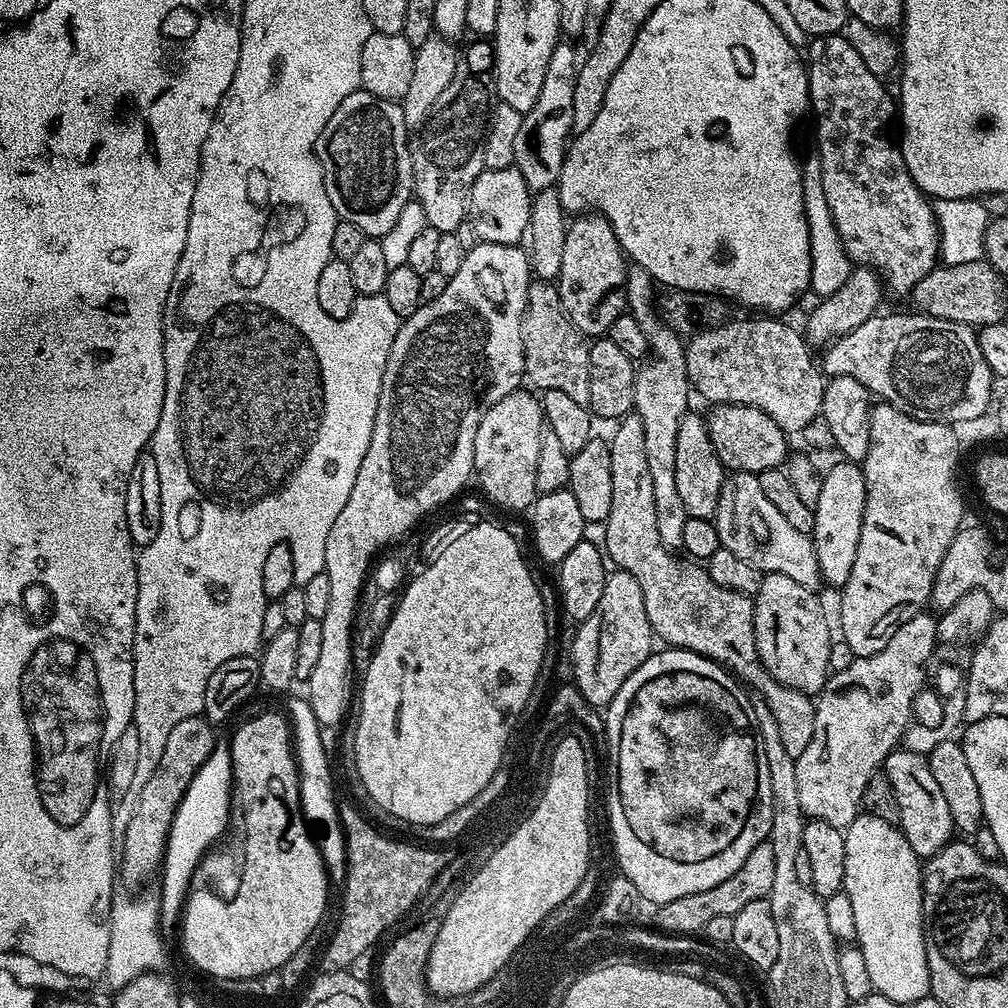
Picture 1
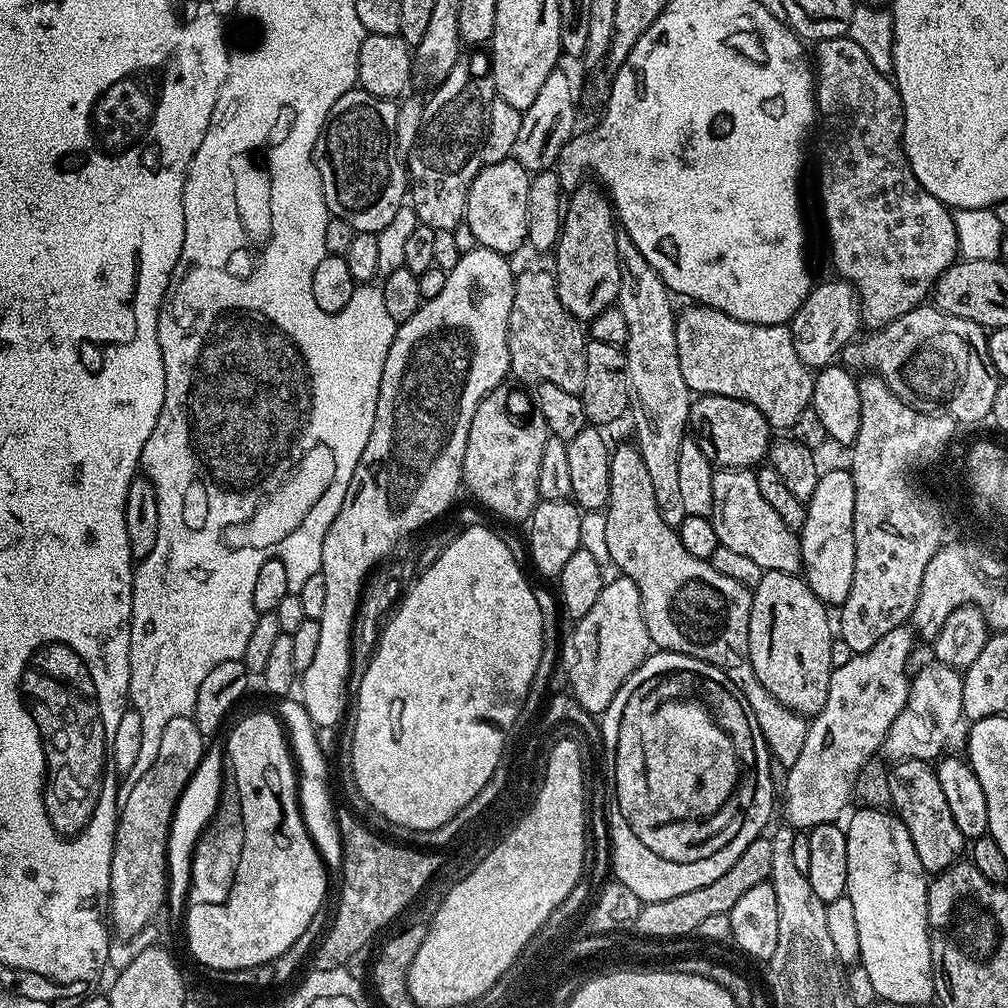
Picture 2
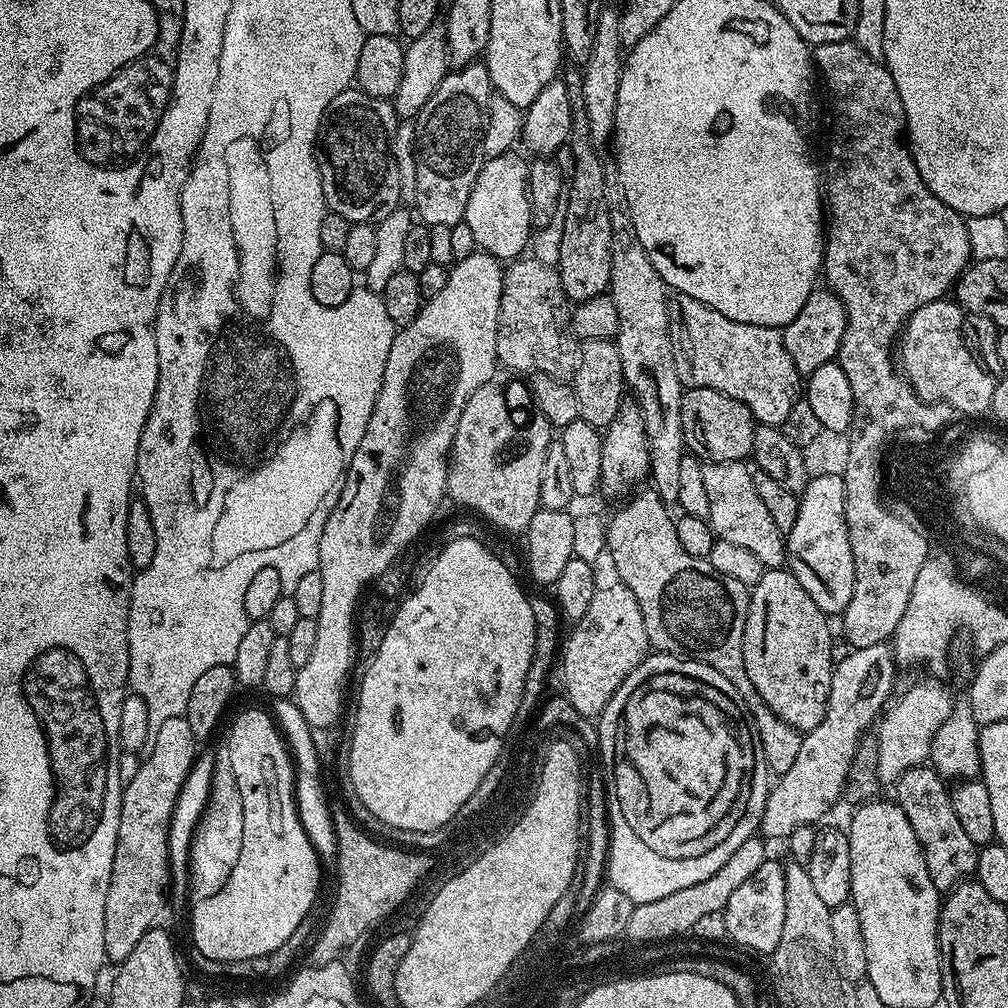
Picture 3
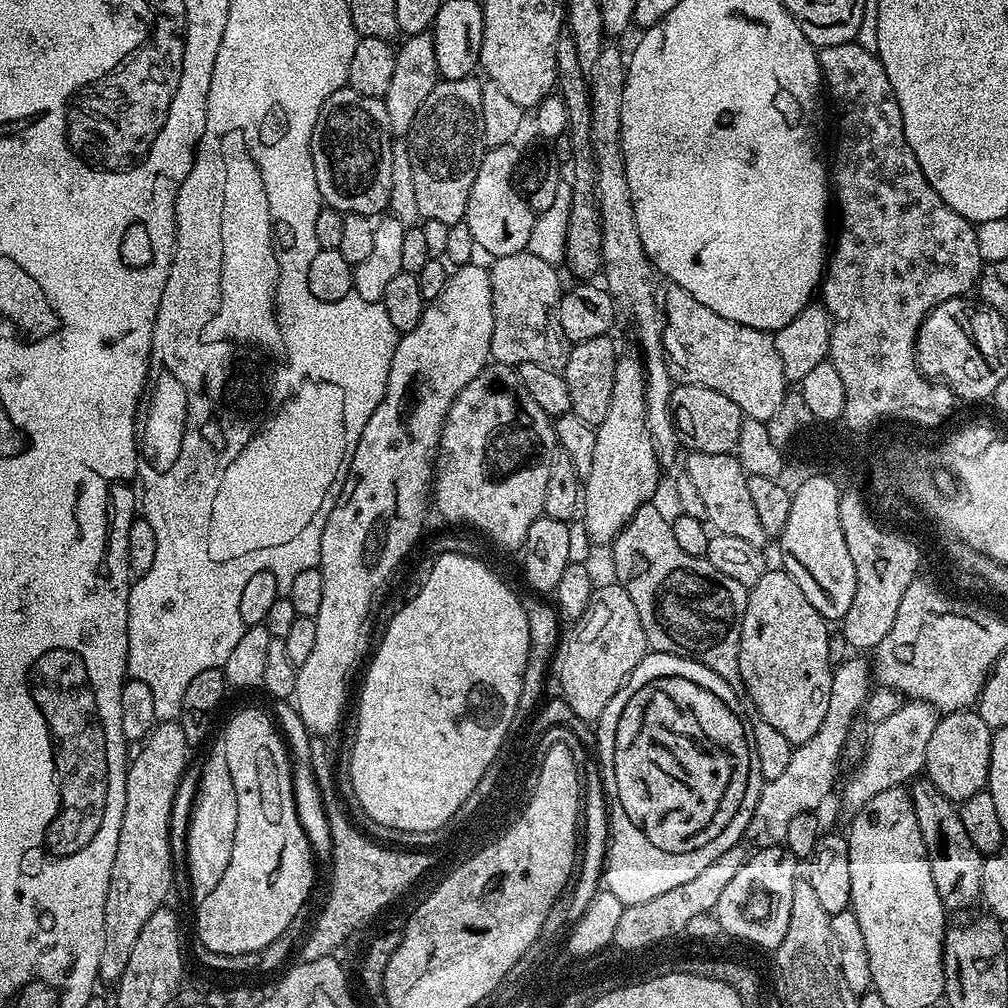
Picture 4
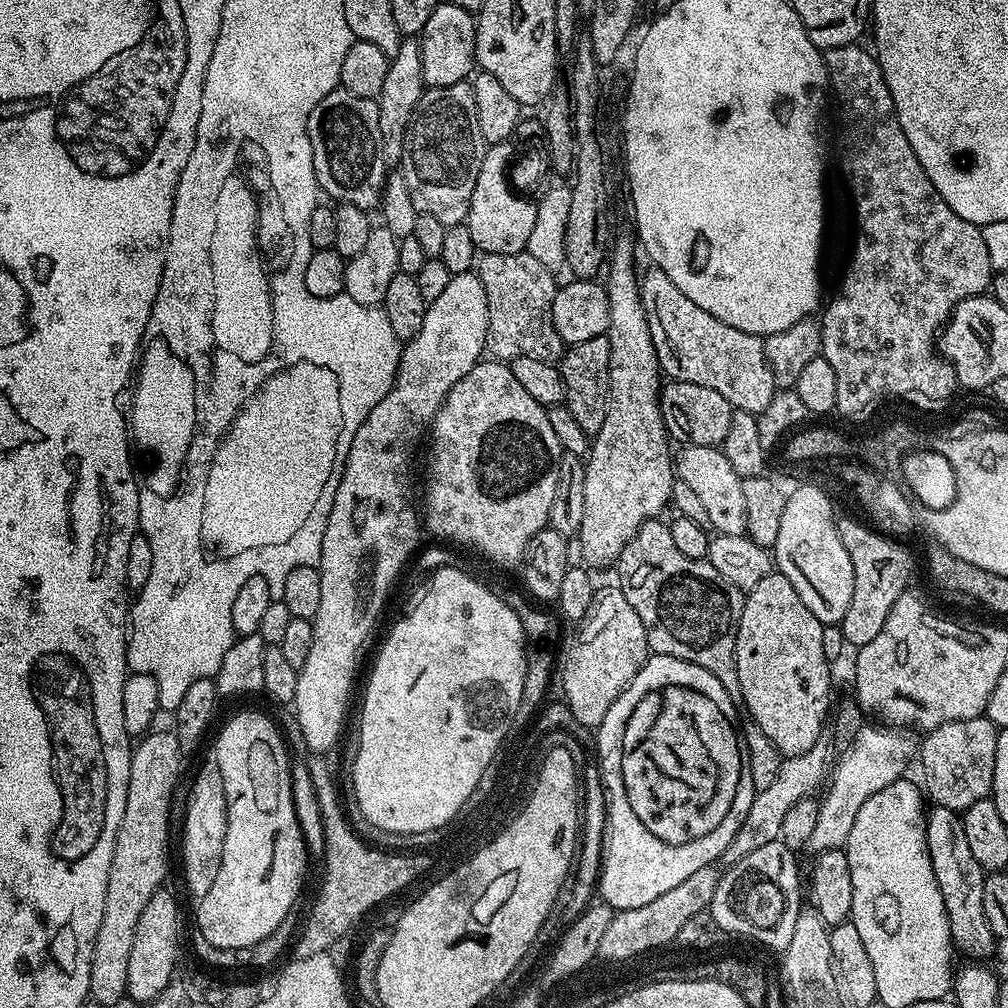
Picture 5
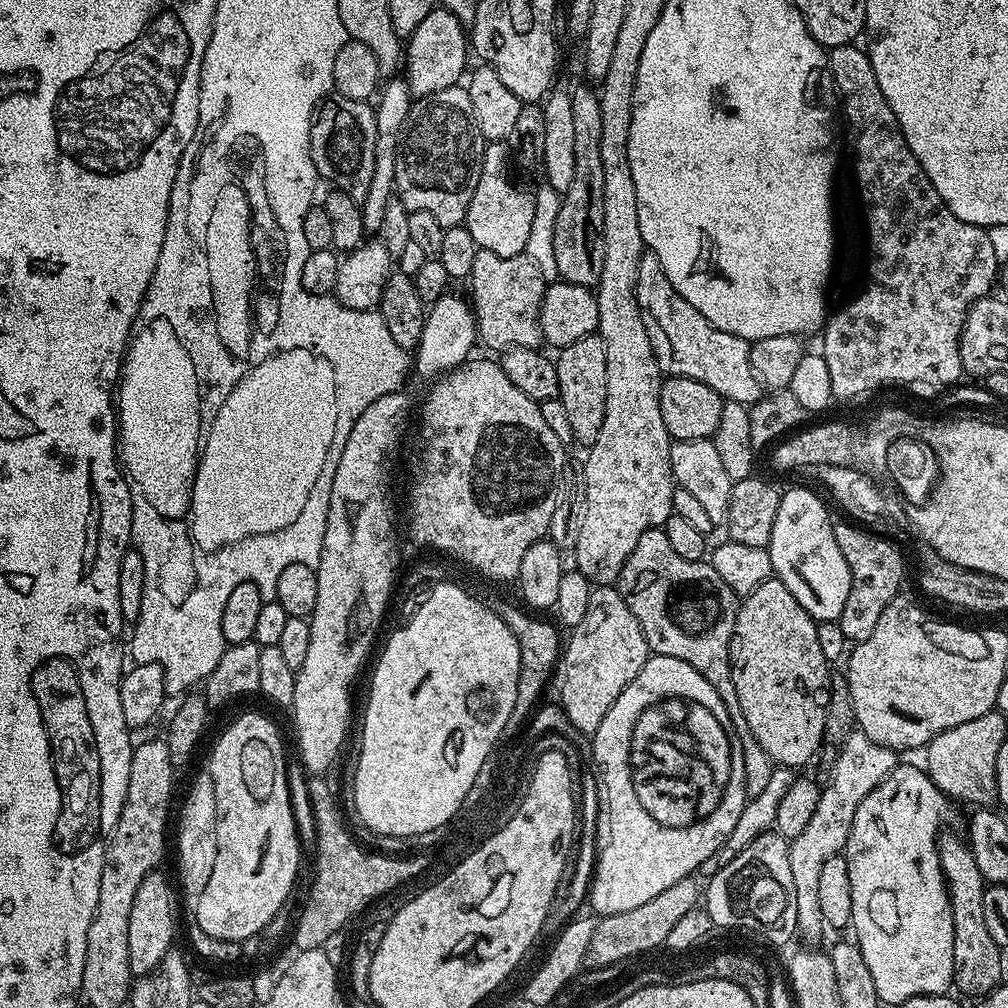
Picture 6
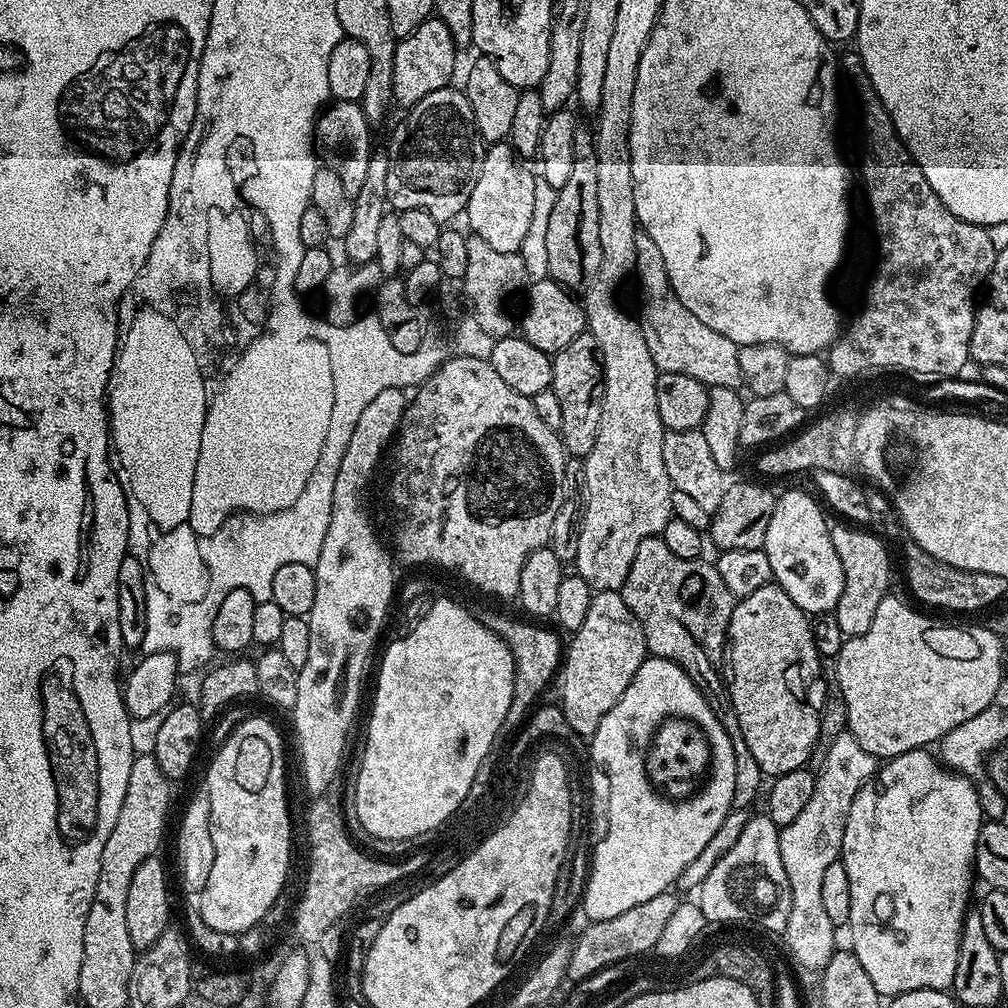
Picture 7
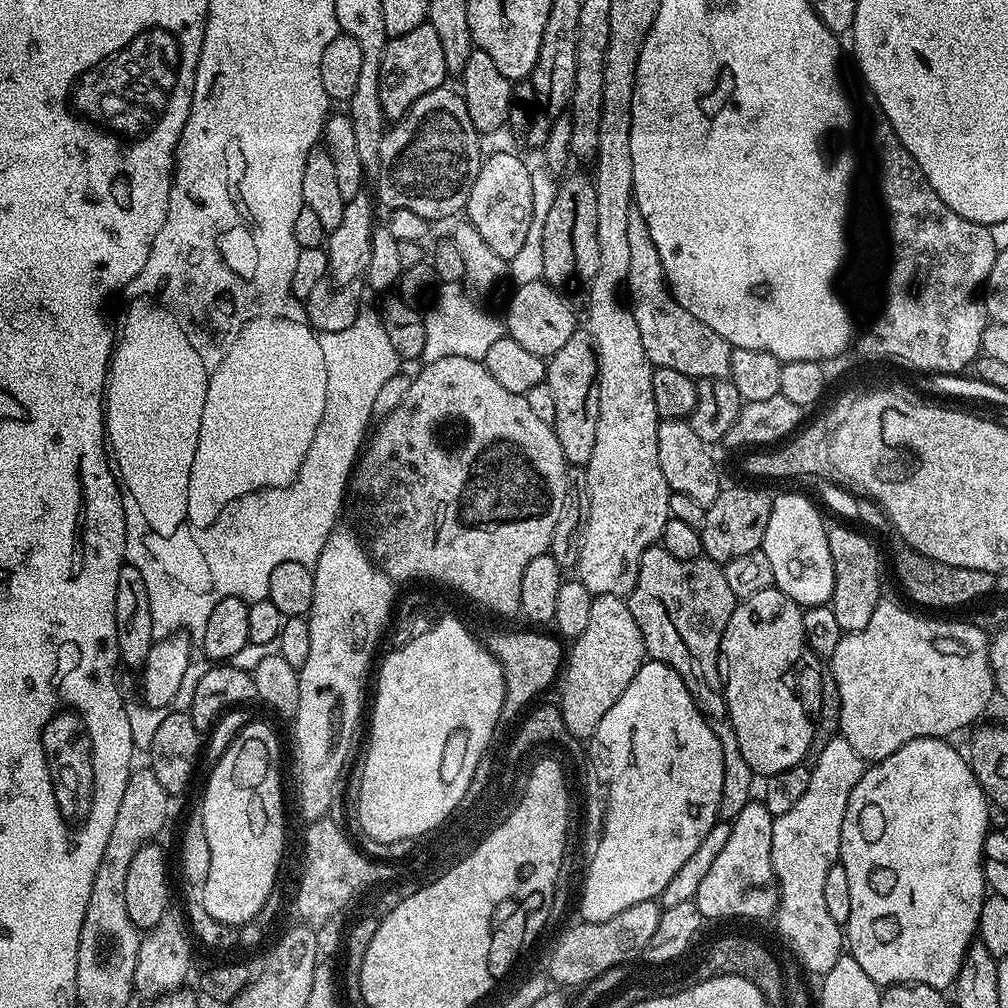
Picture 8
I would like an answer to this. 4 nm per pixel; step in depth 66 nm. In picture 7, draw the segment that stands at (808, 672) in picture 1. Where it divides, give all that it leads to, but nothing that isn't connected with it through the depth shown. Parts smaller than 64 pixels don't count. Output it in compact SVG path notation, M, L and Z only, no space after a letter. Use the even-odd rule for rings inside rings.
M775 582L767 584L762 586L762 590L754 590L754 594L737 599L734 606L734 614L730 614L730 626L728 627L726 683L728 685L728 693L732 699L732 705L734 706L734 714L738 714L738 726L742 726L742 740L746 742L750 754L754 754L754 762L758 762L758 766L763 770L765 777L775 778L781 776L790 770L803 768L811 761L812 752L816 749L816 743L820 737L820 716L812 716L812 708L804 708L804 684L800 684L800 672L812 672L812 668L821 667L822 658L818 655L814 646L812 620L809 613L803 612L794 602L794 598L790 598L790 594L786 594L786 590L782 590L779 584Z

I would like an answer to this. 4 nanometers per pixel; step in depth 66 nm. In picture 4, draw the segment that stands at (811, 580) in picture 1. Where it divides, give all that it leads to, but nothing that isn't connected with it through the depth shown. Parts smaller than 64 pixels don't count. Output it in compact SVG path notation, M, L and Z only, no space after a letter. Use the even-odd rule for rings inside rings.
M689 451L687 455L688 461L685 462L683 471L694 482L702 503L706 505L707 523L716 532L743 538L751 544L763 545L766 537L762 522L758 522L758 510L754 510L754 501L750 498L749 475L735 455L702 454L694 451Z

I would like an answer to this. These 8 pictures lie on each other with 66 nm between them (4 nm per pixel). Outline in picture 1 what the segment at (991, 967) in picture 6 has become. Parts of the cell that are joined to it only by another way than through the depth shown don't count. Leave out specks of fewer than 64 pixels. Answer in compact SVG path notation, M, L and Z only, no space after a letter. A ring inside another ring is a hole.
M903 746L893 750L882 765L883 775L887 776L898 798L898 827L900 833L910 842L910 850L921 858L936 855L953 839L954 829L950 818L950 806L942 794L942 786L934 774L930 774L930 762L922 752L912 752Z

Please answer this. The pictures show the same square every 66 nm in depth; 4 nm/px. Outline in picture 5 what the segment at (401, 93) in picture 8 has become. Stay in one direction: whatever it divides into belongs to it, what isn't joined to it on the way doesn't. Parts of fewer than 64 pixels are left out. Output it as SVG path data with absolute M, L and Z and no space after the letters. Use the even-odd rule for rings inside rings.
M441 2L430 14L426 26L418 37L422 58L422 78L428 88L445 88L463 84L473 75L476 63L477 17L471 12L454 6L451 2Z

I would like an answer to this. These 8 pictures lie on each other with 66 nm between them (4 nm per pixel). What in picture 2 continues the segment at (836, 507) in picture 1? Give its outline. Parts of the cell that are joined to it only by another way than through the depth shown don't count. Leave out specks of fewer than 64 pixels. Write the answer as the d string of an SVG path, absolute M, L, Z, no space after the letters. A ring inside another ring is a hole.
M847 467L821 471L818 486L806 502L804 525L798 530L800 538L800 567L802 578L814 590L814 594L825 606L839 606L850 594L850 582L854 582L854 498L856 487L851 471Z

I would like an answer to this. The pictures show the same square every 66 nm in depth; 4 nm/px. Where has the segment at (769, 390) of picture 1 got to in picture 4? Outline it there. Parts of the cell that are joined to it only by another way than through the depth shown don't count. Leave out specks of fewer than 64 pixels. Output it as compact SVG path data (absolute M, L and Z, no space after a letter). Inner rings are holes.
M668 282L663 286L665 288L659 293L658 303L664 321L664 354L673 381L676 384L706 386L710 390L718 390L718 394L726 394L726 398L730 398L734 406L741 408L749 420L767 422L774 418L790 388L790 381L782 368L782 358L778 358L775 335L742 326L738 322L730 322L730 318L722 318L722 314L714 314L710 306L702 306L698 298L686 294L686 290L682 290L677 284Z

